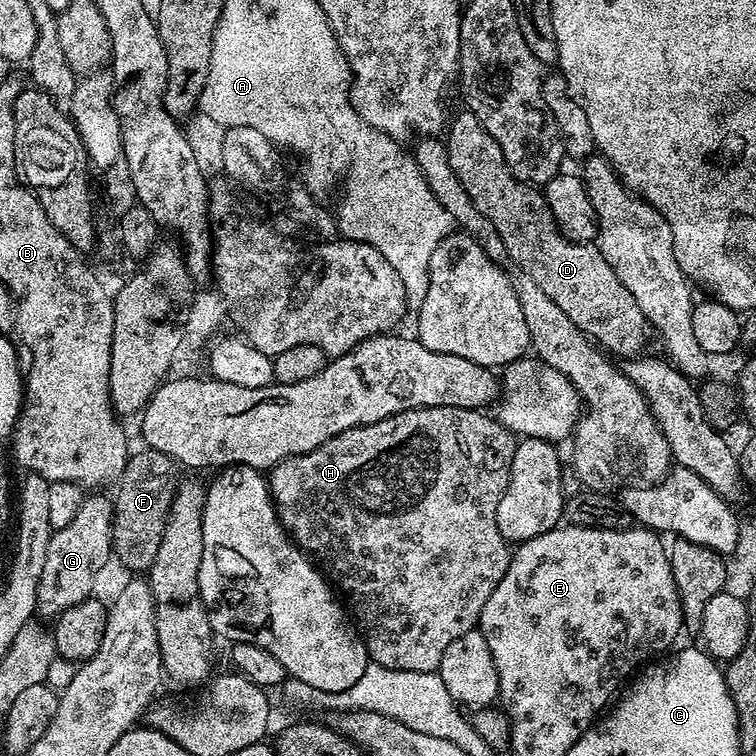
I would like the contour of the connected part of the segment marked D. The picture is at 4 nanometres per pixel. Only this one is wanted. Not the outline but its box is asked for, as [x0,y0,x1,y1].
[446,110,650,358]

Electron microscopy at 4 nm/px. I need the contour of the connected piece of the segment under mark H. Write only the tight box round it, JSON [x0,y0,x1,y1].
[267,406,518,672]

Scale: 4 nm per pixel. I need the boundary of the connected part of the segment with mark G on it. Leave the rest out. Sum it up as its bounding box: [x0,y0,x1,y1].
[36,494,113,617]

